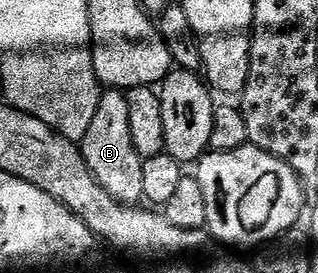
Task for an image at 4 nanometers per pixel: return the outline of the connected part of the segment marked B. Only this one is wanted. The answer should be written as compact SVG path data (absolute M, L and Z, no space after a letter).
M109 89L95 109L95 118L91 120L91 129L79 140L81 156L87 161L87 169L115 201L126 205L137 205L145 198L143 193L143 165L145 160L135 153L135 144L131 142L131 116L127 114L125 92L120 89Z

